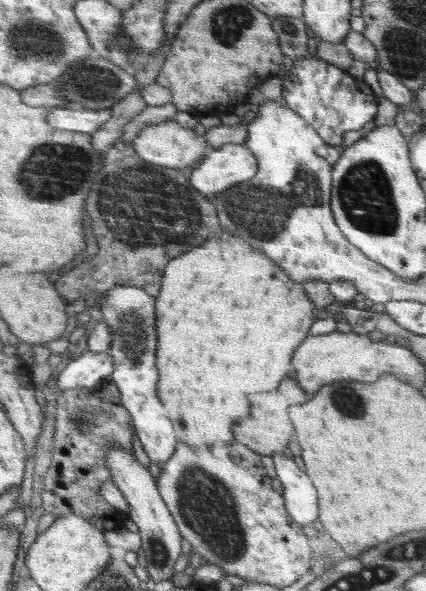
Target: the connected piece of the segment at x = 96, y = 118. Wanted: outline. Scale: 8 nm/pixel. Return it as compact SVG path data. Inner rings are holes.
M53 107L47 122L61 130L91 134L109 119L111 119L111 109Z

